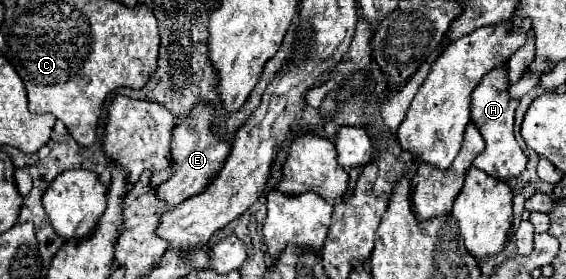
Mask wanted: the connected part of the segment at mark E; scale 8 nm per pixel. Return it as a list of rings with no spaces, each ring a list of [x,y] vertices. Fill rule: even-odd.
[[[198,105],[192,109],[190,117],[182,119],[178,123],[178,127],[174,127],[174,131],[172,131],[170,155],[172,155],[172,163],[174,163],[174,167],[172,167],[174,173],[166,183],[162,183],[156,189],[158,197],[166,203],[168,209],[174,209],[176,205],[186,201],[188,197],[202,193],[208,187],[208,183],[218,175],[218,171],[224,165],[224,159],[230,153],[230,143],[220,141],[210,131],[210,117],[212,117],[212,109],[206,105]]]

